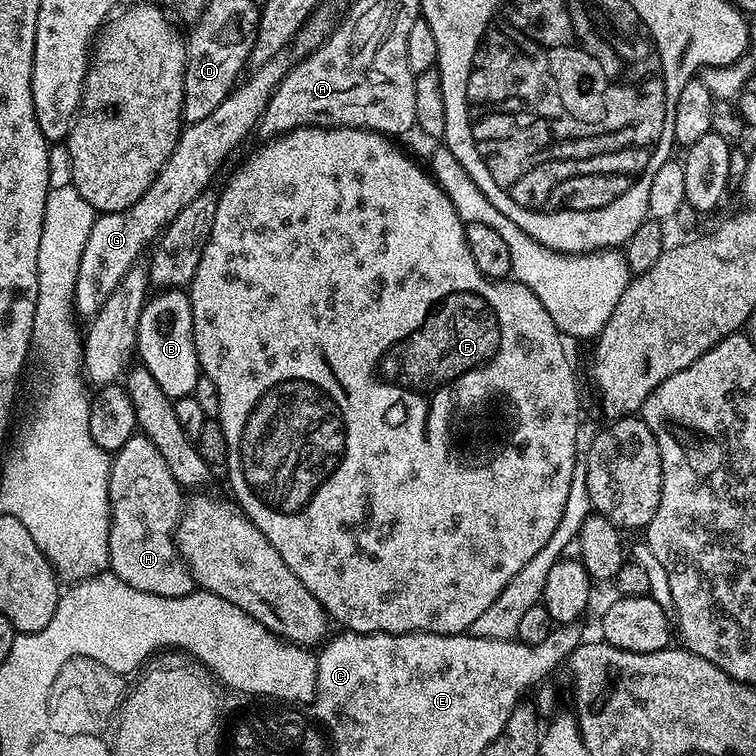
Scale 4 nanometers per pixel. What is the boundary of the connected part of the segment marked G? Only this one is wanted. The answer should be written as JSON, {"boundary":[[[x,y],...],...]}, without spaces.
{"boundary":[[[275,56],[270,58],[270,62],[266,62],[261,68],[255,69],[251,73],[253,76],[245,84],[243,82],[239,83],[222,102],[222,106],[218,106],[218,110],[213,110],[207,118],[202,118],[202,122],[189,124],[181,131],[166,166],[162,166],[162,170],[150,186],[150,190],[146,190],[146,194],[142,194],[142,198],[138,198],[138,202],[134,202],[134,206],[130,206],[125,212],[106,212],[97,215],[94,226],[90,230],[90,238],[86,238],[86,250],[82,250],[82,263],[78,266],[78,282],[74,290],[74,308],[77,313],[88,312],[87,314],[94,314],[97,312],[106,302],[106,298],[110,298],[112,291],[122,282],[124,275],[139,261],[136,259],[143,254],[144,247],[146,247],[146,252],[149,245],[161,235],[176,215],[181,213],[186,206],[189,206],[194,198],[198,198],[199,195],[209,191],[211,184],[208,183],[215,178],[220,163],[251,132],[257,129],[262,114],[268,105],[268,99],[272,96],[272,91],[282,83],[289,67],[289,61],[286,62],[284,58]]]}

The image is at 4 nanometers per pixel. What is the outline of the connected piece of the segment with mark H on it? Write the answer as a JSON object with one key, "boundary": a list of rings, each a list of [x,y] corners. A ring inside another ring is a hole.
{"boundary":[[[142,434],[134,435],[112,457],[108,501],[112,511],[108,567],[126,586],[146,594],[178,598],[194,590],[192,572],[178,558],[176,531],[186,511],[186,496],[170,474],[158,446]]]}

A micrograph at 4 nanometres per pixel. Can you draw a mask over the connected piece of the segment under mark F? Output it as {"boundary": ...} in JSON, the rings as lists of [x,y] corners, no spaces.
{"boundary":[[[296,128],[269,139],[265,148],[260,148],[248,160],[248,165],[240,169],[217,195],[217,214],[214,217],[213,230],[210,232],[206,250],[202,250],[202,262],[194,270],[190,285],[192,297],[192,321],[194,322],[194,346],[203,376],[210,378],[218,390],[219,422],[226,434],[228,463],[226,473],[232,483],[232,492],[236,495],[235,503],[241,512],[262,530],[262,534],[282,554],[282,562],[294,570],[294,574],[318,598],[333,621],[336,620],[349,632],[429,632],[443,636],[459,636],[467,633],[472,623],[483,614],[506,590],[510,578],[546,546],[554,534],[558,522],[562,522],[562,510],[566,506],[566,497],[570,494],[570,478],[574,474],[574,462],[578,455],[576,439],[580,436],[580,388],[576,385],[576,372],[564,353],[565,337],[554,326],[554,318],[538,302],[538,298],[525,284],[517,284],[511,279],[487,280],[474,266],[474,254],[466,242],[465,223],[454,210],[447,194],[440,185],[424,172],[412,160],[407,160],[389,137],[370,132],[367,128]]]}

